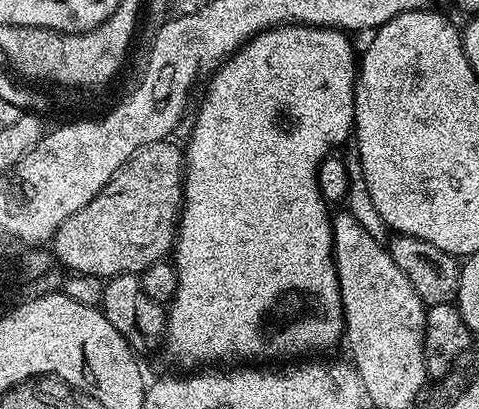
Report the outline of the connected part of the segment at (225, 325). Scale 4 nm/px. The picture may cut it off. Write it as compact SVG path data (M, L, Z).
M286 24L284 26L272 26L270 30L262 30L260 34L249 39L248 42L242 44L234 54L230 54L216 70L212 71L211 77L208 79L209 91L205 94L205 99L201 102L201 107L197 110L197 119L193 122L193 131L189 134L189 147L186 145L183 150L185 160L185 197L181 203L181 216L177 227L177 240L175 243L175 253L172 255L171 261L177 268L177 291L172 302L168 303L167 313L165 316L165 336L163 339L164 349L169 349L169 354L181 366L193 366L189 368L205 368L210 364L253 364L256 358L293 358L289 360L297 360L302 356L313 356L316 350L329 350L338 341L342 341L345 333L344 306L340 298L340 282L337 279L336 260L333 259L333 238L332 238L332 221L330 207L327 205L325 198L319 192L319 184L317 183L317 170L321 166L324 158L330 157L334 153L333 150L340 142L350 141L351 135L354 133L353 109L355 108L355 96L353 89L357 86L357 68L359 65L358 55L353 54L353 42L348 33L343 30L336 29L331 26L307 26L304 24Z

